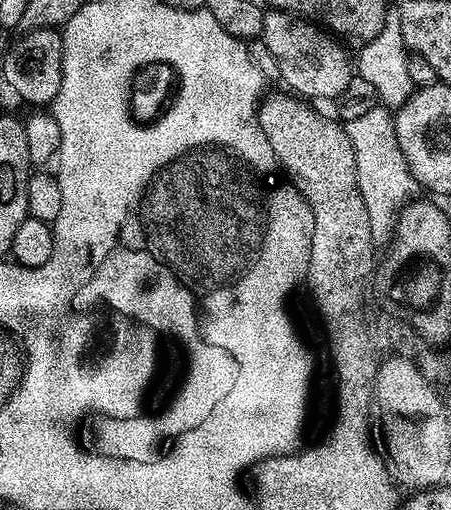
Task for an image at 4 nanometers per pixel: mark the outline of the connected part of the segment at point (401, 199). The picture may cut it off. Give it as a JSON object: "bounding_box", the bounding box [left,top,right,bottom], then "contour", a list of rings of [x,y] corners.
{"bounding_box":[344,106,419,221],"contour":[[[378,106],[367,110],[354,120],[344,121],[345,133],[351,138],[351,146],[355,150],[355,166],[359,178],[359,190],[363,202],[367,206],[370,221],[389,220],[396,221],[404,211],[406,205],[414,199],[419,192],[419,185],[403,156],[399,146],[399,138],[395,132],[393,121],[394,113],[389,108]]]}

